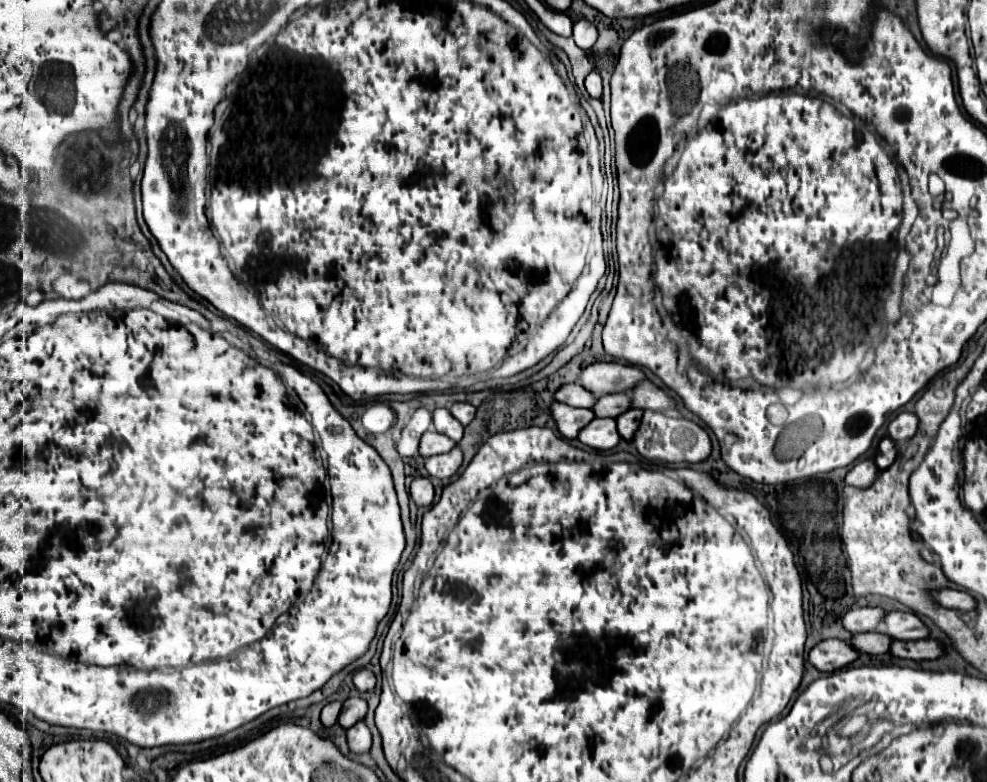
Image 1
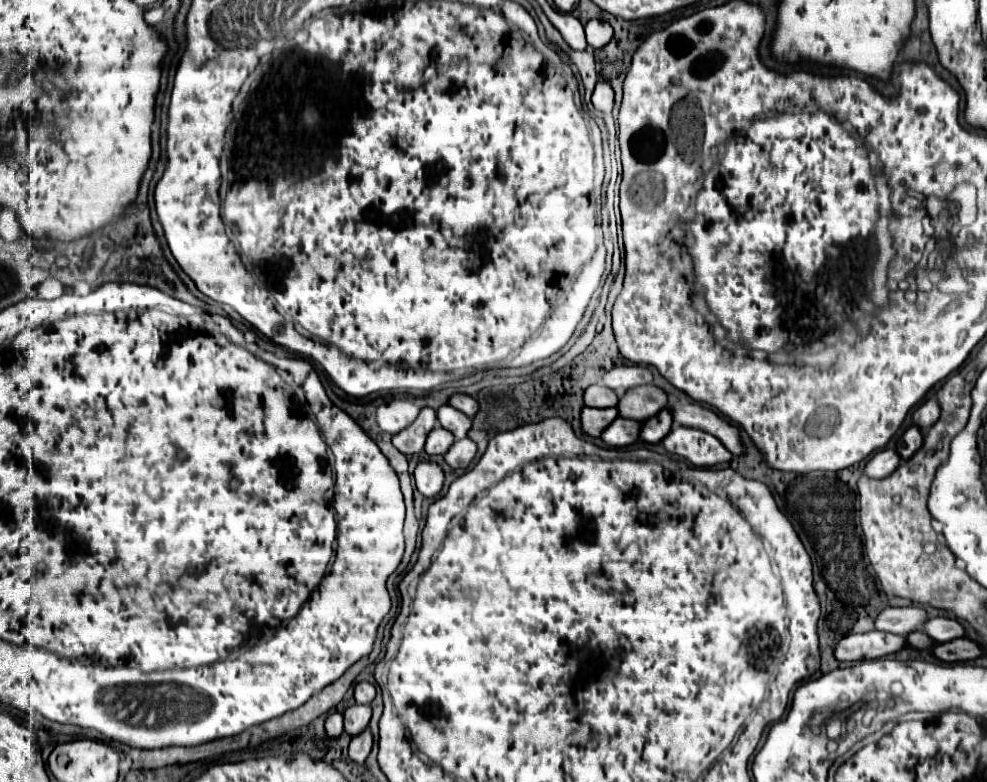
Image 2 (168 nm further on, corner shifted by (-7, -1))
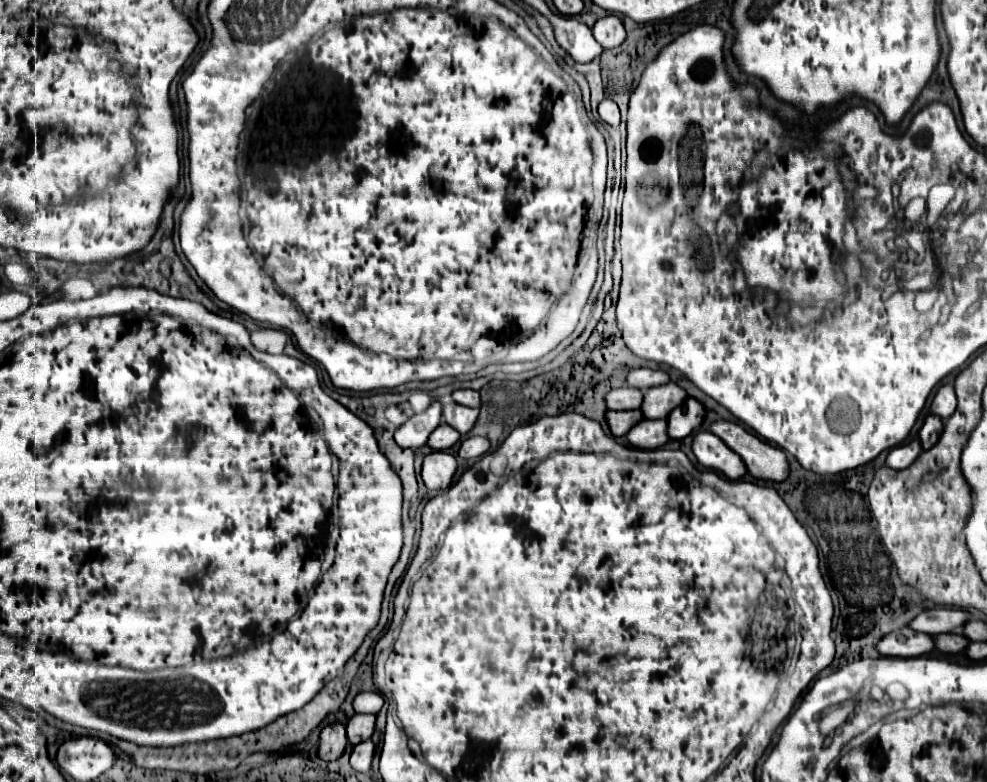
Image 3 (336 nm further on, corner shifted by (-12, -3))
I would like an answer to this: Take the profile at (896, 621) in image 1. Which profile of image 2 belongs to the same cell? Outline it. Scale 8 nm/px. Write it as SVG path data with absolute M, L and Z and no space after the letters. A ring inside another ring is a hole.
M937 617L937 619L931 619L923 625L923 631L937 643L945 643L945 641L951 641L951 639L959 639L959 637L965 637L965 629L963 625L957 621L957 619L947 619L947 617Z

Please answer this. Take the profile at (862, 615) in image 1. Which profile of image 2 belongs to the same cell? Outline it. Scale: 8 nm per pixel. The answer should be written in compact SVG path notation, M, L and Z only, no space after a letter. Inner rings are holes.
M889 607L881 611L881 615L875 619L875 627L879 631L907 635L913 631L921 631L927 619L929 615L921 607Z

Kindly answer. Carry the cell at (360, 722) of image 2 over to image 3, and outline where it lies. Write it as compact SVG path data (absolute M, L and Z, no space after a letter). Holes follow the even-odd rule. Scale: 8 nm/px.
M354 715L350 721L348 721L348 741L352 745L358 745L360 741L366 741L372 737L374 733L374 721L376 721L376 715Z

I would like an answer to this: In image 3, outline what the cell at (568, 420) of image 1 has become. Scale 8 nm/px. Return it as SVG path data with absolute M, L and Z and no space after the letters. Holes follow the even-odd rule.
M606 411L606 423L614 437L622 437L628 433L632 425L642 421L640 411Z

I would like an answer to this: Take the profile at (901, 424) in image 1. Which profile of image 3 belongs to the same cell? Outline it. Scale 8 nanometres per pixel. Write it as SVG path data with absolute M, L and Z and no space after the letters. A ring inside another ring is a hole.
M942 385L938 389L938 393L934 395L932 399L932 405L930 405L930 413L940 417L942 421L948 419L956 409L956 395L954 395L954 387L952 385Z

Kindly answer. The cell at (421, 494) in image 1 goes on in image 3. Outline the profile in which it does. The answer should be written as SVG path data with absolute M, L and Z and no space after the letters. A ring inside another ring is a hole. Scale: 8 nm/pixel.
M434 451L424 457L422 463L422 481L428 491L444 491L450 487L456 471L456 459L450 453Z

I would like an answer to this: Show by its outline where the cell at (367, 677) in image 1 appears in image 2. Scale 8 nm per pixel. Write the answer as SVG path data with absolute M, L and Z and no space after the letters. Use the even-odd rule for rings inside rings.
M361 681L355 685L355 703L369 705L375 699L375 687L367 681Z

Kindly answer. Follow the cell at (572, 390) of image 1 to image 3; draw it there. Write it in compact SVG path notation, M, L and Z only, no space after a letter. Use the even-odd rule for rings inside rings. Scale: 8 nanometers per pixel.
M620 387L610 389L604 397L604 403L608 409L638 409L642 403L642 391L632 387Z

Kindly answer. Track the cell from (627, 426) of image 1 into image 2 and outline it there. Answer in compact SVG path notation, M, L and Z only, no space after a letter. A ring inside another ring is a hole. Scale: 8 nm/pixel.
M661 409L659 415L655 415L655 417L651 417L651 419L647 419L643 423L641 439L647 441L647 443L659 443L671 431L671 425L673 425L671 411L669 409Z

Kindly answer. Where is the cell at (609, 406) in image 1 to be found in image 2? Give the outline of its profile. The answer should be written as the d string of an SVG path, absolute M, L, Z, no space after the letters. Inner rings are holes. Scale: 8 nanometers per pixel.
M657 385L633 387L619 399L619 415L625 419L647 421L667 405L667 395Z

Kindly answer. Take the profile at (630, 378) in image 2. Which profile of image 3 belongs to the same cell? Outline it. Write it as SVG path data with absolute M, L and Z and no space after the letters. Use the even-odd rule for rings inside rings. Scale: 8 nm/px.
M646 367L644 369L632 369L628 373L628 377L626 377L626 385L634 387L634 389L640 389L640 391L664 385L668 381L670 381L668 373L664 373L664 371L652 371L652 369L646 369Z

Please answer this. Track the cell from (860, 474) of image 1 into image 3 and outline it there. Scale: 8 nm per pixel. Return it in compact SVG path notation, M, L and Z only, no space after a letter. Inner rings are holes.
M918 439L906 443L906 445L900 445L900 447L894 447L888 457L886 457L886 467L890 469L896 469L896 471L902 471L906 469L918 455L920 455L922 447L918 443Z

